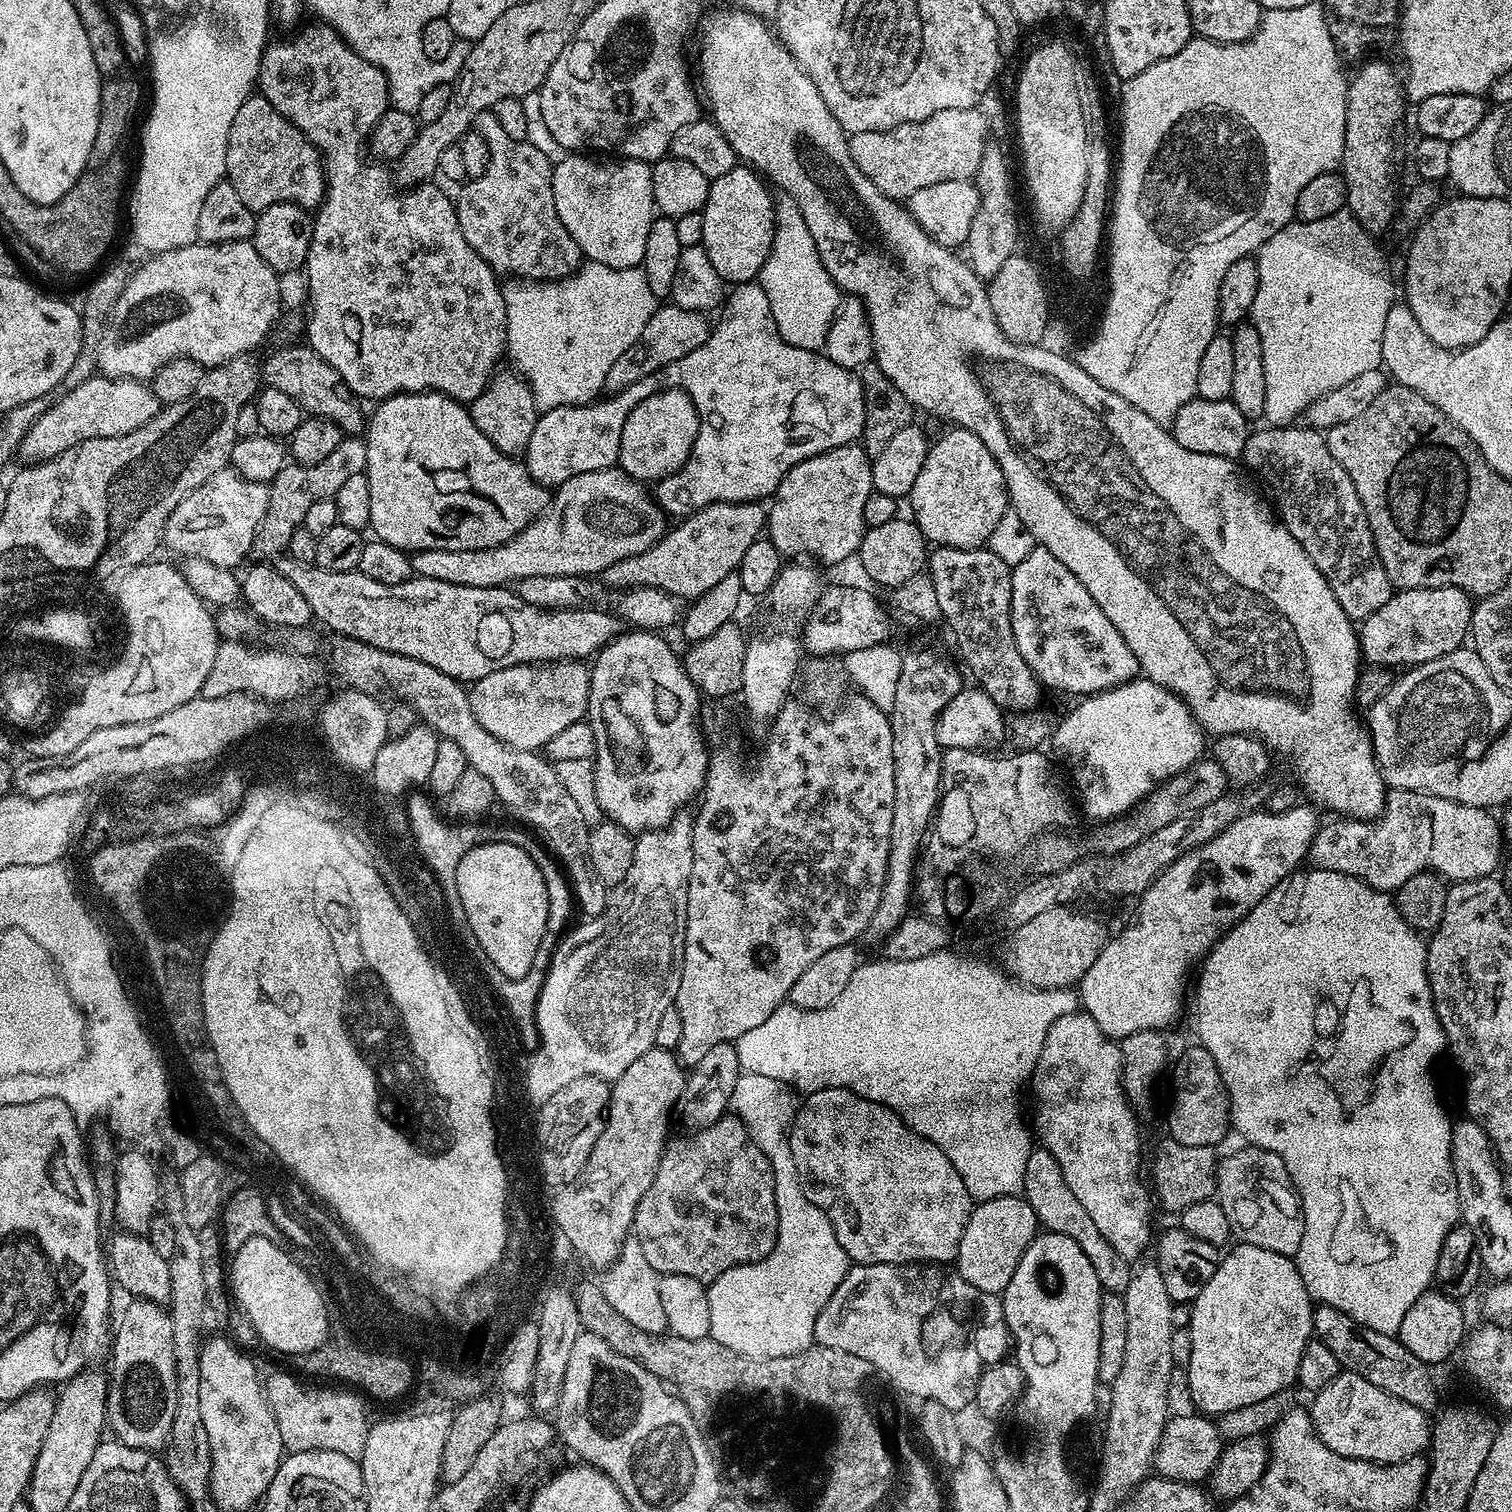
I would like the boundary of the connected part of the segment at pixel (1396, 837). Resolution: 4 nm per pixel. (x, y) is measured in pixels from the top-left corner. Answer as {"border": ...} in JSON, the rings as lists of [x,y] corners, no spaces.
{"border":[[[1392,790],[1387,793],[1386,807],[1379,817],[1375,820],[1349,820],[1347,818],[1332,818],[1332,821],[1321,823],[1314,842],[1308,847],[1307,859],[1310,861],[1311,867],[1321,868],[1322,870],[1334,870],[1338,874],[1346,874],[1347,876],[1357,876],[1358,879],[1364,880],[1374,890],[1395,893],[1410,878],[1414,878],[1414,874],[1419,872],[1433,871],[1438,876],[1444,877],[1448,882],[1459,882],[1462,880],[1473,880],[1474,878],[1482,878],[1483,876],[1493,875],[1500,864],[1500,848],[1502,849],[1502,828],[1491,811],[1486,808],[1475,808],[1474,806],[1466,806],[1459,804],[1453,800],[1446,798],[1438,798],[1429,792],[1411,792],[1410,790]]]}

